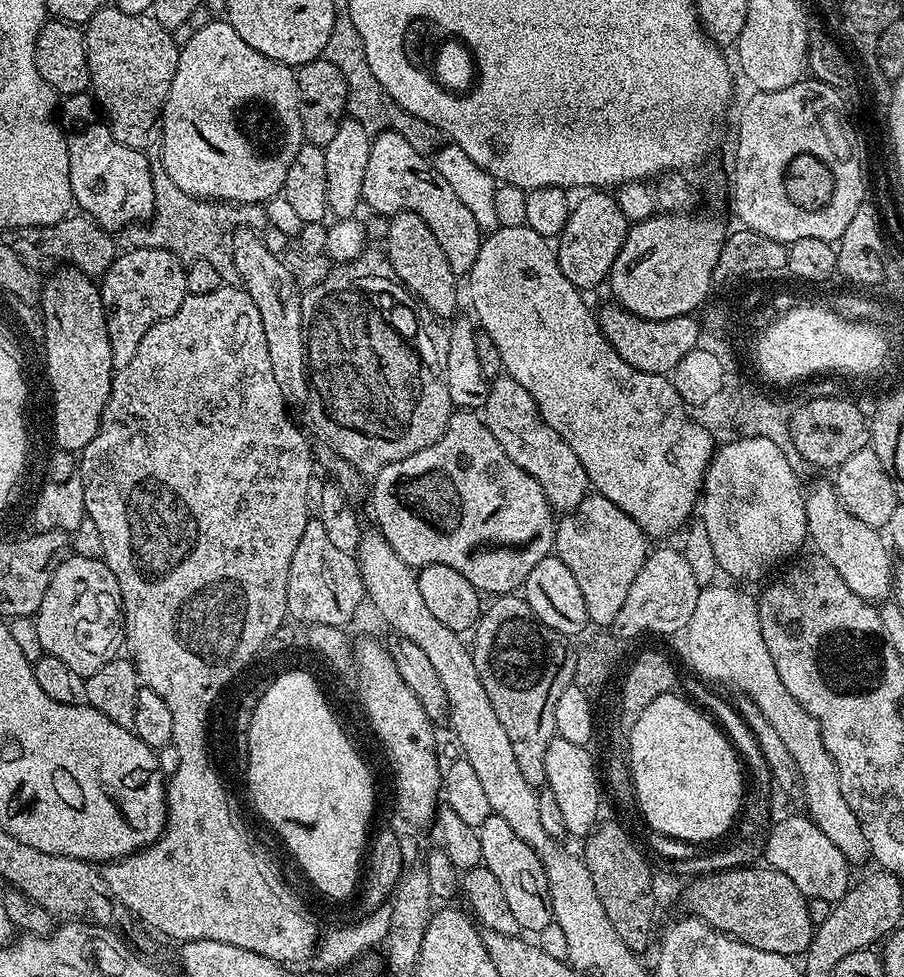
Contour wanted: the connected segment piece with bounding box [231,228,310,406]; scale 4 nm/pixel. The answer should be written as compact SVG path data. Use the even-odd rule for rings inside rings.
M248 228L231 233L231 250L234 254L235 269L240 274L244 291L250 294L251 301L258 307L262 326L270 353L274 379L285 403L290 406L302 403L310 396L310 378L306 367L306 333L301 314L301 291L297 277L287 263L266 249L263 237Z

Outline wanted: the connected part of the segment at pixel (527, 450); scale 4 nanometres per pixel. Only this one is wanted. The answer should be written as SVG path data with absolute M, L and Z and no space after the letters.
M507 374L493 379L488 385L482 419L494 438L498 438L498 446L506 450L506 458L510 458L514 466L526 470L526 474L542 486L553 513L573 512L589 495L588 475L582 462L578 462L578 454L574 454L567 442L542 418L530 390L526 390L522 382Z

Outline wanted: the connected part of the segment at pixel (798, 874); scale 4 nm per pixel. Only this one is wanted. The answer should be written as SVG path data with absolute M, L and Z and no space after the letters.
M807 815L791 816L785 820L777 820L768 829L768 838L764 841L763 859L767 867L778 870L798 886L798 890L808 900L826 898L826 902L835 904L845 896L850 887L848 859L814 826Z

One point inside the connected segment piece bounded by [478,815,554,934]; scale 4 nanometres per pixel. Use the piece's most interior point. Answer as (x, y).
(524, 881)

